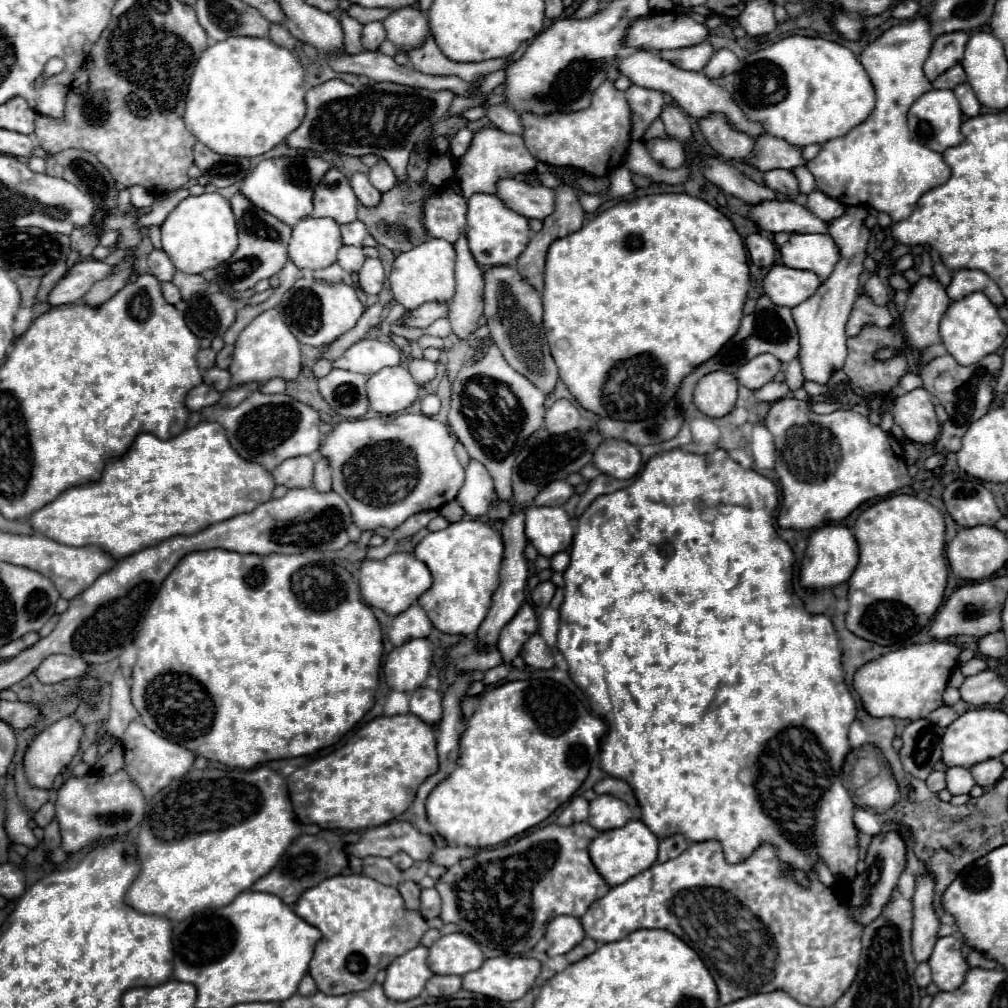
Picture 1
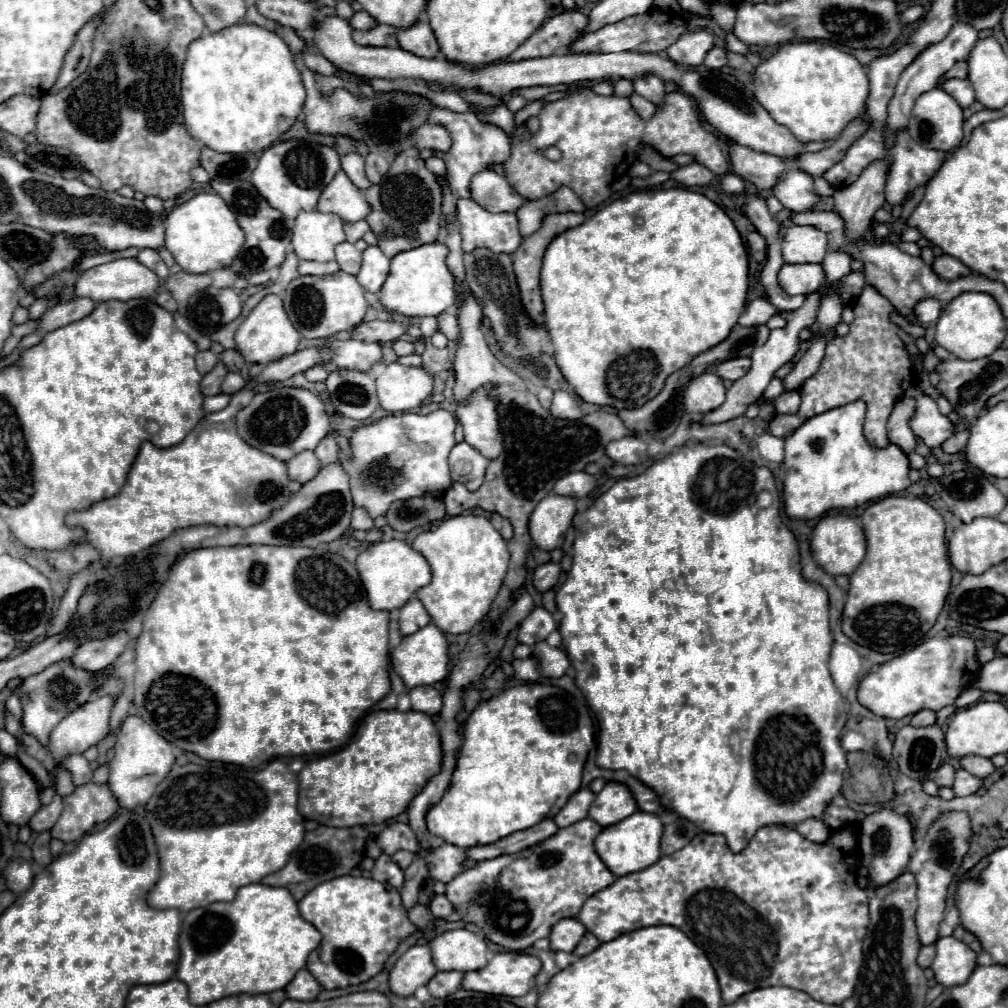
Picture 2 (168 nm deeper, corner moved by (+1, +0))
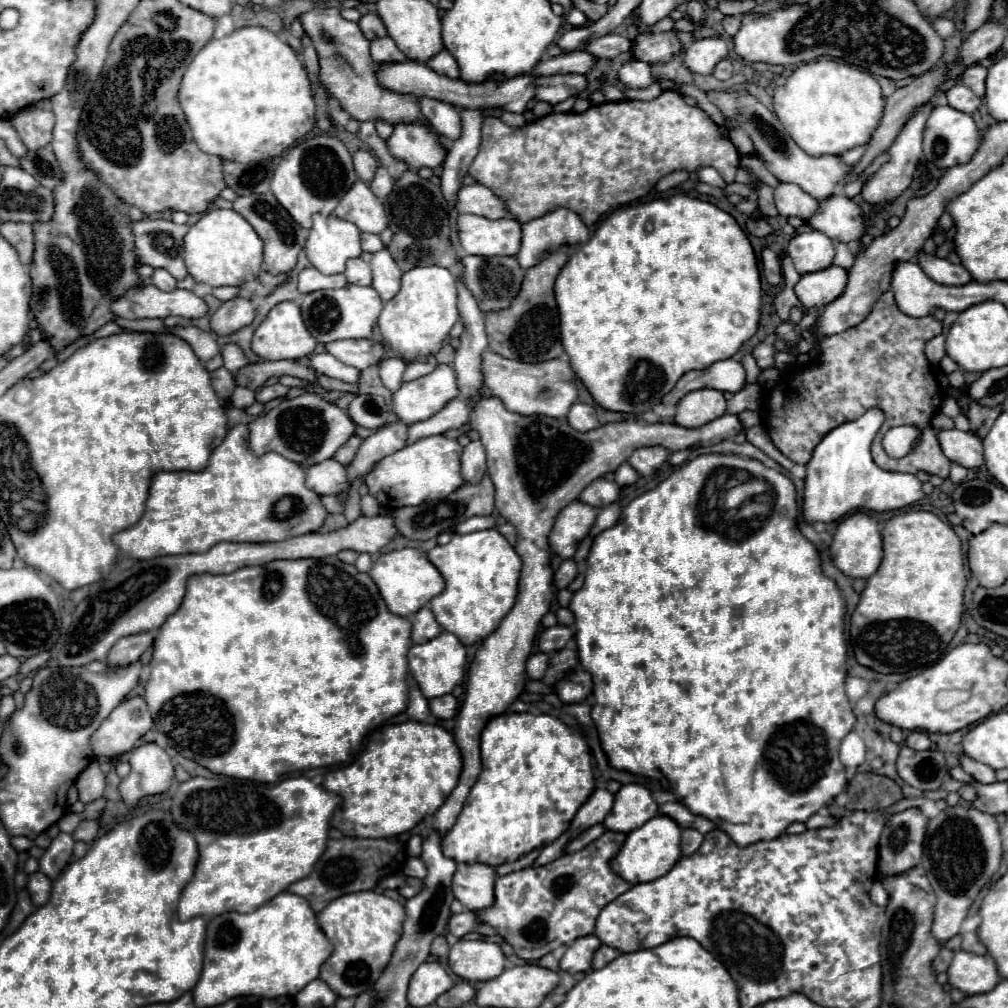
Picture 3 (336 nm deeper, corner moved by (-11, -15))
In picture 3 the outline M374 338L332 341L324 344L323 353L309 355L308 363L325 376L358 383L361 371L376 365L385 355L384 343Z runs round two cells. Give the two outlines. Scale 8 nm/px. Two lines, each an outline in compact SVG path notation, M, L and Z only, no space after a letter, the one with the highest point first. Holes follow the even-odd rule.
M360 338L332 341L324 344L324 351L333 355L340 362L359 371L376 365L385 355L384 343L374 343L374 338Z
M326 352L309 355L308 363L313 369L323 373L325 376L346 381L347 383L358 383L361 371L356 367L348 366Z

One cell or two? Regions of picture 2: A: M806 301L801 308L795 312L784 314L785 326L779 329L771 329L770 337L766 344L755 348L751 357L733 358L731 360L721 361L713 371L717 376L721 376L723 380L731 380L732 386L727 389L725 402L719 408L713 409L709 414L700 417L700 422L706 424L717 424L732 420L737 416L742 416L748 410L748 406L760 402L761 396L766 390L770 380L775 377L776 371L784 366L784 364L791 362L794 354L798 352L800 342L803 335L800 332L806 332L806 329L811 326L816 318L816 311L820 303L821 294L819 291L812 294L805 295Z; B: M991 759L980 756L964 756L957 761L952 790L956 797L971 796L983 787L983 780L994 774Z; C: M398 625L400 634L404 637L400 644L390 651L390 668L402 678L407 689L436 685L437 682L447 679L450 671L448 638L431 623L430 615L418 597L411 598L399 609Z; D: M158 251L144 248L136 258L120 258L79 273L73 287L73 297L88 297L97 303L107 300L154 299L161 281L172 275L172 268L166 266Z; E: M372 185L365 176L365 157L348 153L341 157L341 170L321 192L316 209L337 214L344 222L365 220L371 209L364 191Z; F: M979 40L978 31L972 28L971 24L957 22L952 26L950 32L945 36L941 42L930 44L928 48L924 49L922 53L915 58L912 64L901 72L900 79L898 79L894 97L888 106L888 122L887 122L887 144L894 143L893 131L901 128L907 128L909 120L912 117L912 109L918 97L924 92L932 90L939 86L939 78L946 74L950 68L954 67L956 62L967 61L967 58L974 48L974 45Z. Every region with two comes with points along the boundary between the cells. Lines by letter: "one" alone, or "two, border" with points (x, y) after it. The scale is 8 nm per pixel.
A: two, border (751, 357), (751, 365), (746, 373), (732, 383)
B: two, border (957, 766), (963, 767), (982, 781)
C: two, border (431, 623), (425, 624), (416, 631), (404, 636)
D: two, border (134, 259), (137, 259), (150, 269), (161, 280)
E: two, border (341, 170), (351, 181), (363, 191)
F: one

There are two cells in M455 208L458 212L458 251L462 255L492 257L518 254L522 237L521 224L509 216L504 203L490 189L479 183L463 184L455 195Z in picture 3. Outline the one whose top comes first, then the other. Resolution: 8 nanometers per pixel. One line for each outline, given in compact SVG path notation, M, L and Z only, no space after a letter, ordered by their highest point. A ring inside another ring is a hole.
M479 183L463 184L458 189L455 208L458 214L480 215L492 220L509 216L504 203L490 189Z
M458 214L457 230L458 251L462 255L516 256L520 249L521 224L512 216L492 220L480 215Z

